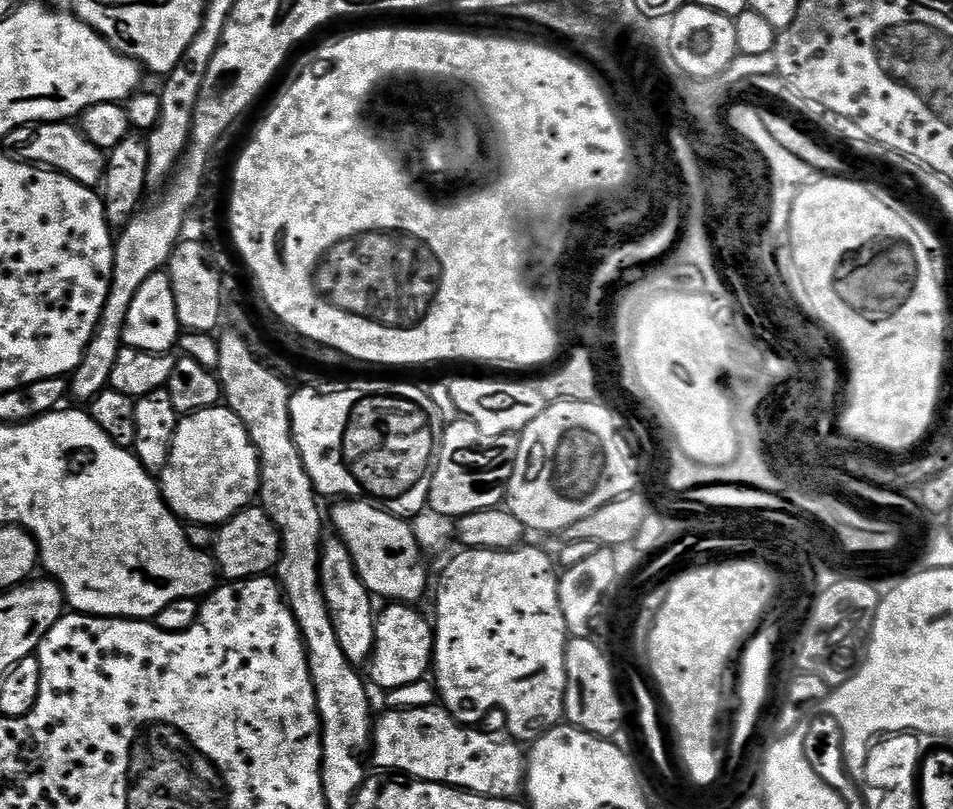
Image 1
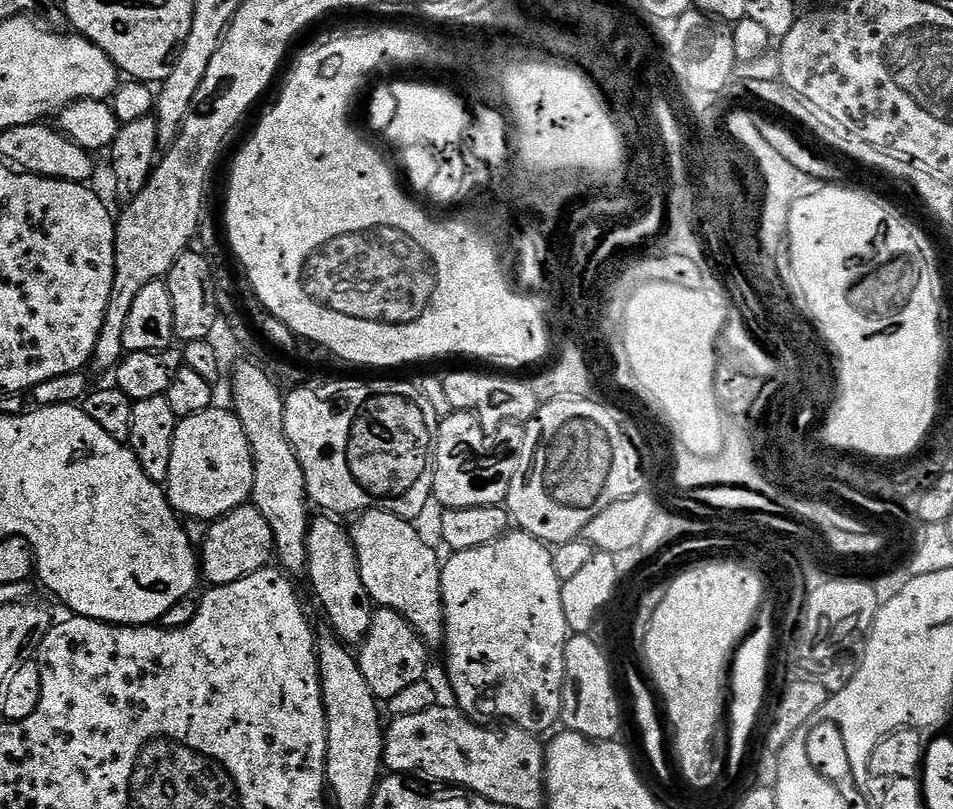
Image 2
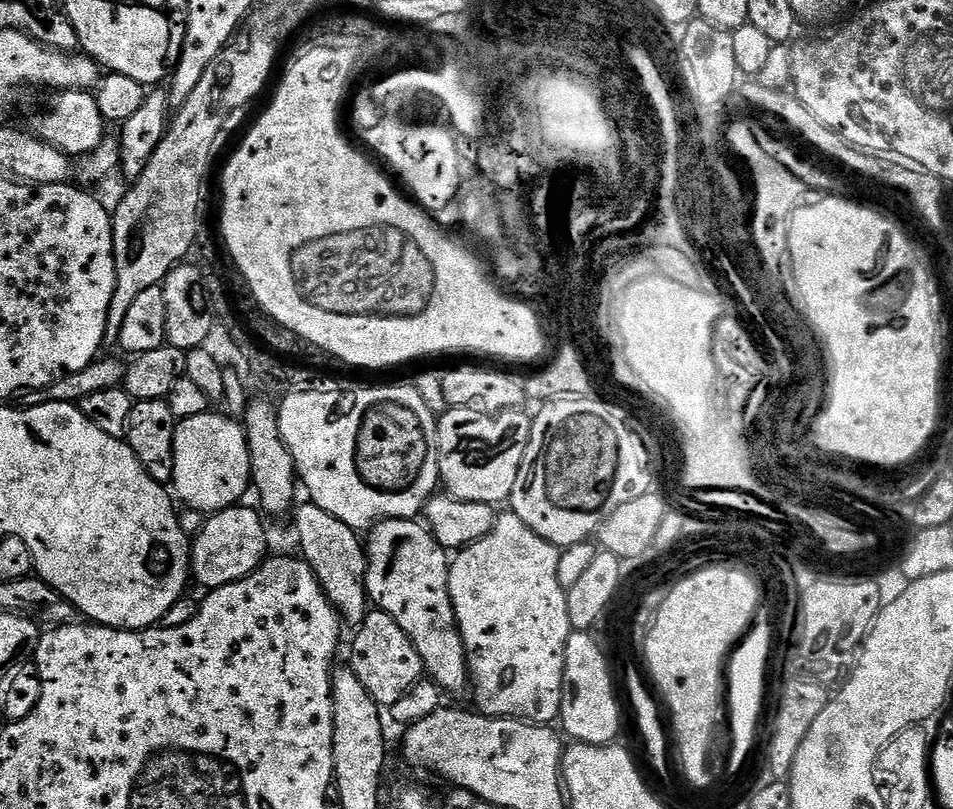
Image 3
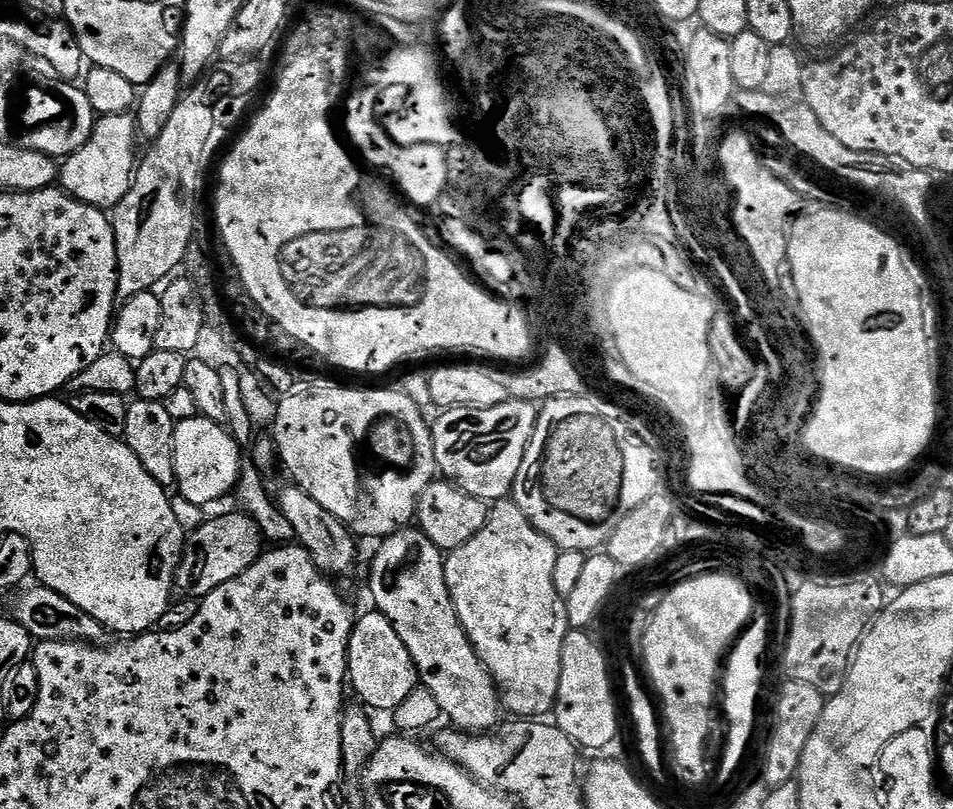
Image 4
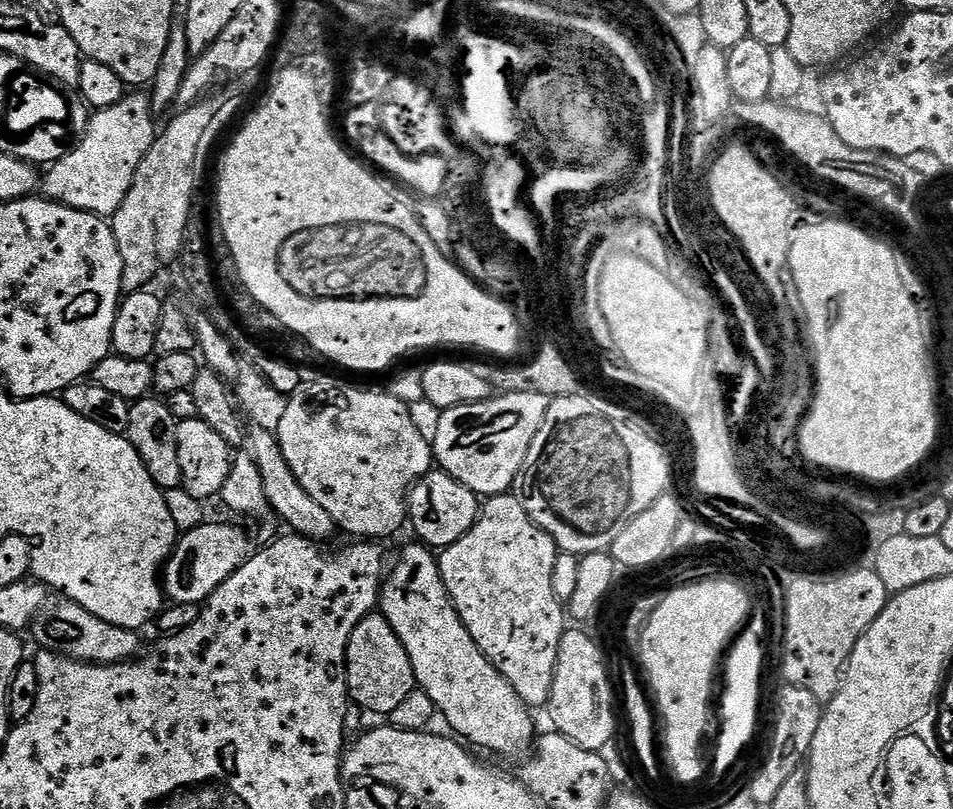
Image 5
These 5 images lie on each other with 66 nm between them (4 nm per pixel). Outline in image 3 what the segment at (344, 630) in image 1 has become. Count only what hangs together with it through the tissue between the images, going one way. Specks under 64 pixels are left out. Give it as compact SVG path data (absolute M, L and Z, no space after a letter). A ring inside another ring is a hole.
M311 502L302 504L294 512L299 555L311 566L316 581L339 612L341 621L345 625L358 626L370 611L368 589L364 587L364 573L368 570L365 541L356 537L359 536L357 529L346 526L346 522L338 522L338 518L326 514L322 506Z

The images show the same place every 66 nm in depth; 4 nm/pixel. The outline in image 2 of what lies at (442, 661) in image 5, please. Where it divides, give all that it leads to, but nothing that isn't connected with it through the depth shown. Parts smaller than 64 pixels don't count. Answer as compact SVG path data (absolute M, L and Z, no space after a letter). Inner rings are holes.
M369 508L361 512L351 521L350 535L352 545L356 547L358 566L362 574L362 586L370 594L373 605L389 608L402 618L412 623L412 629L424 639L429 646L443 645L444 639L444 595L440 589L441 557L436 557L436 552L420 537L417 525L410 520L403 520L393 512L384 512L380 508Z

